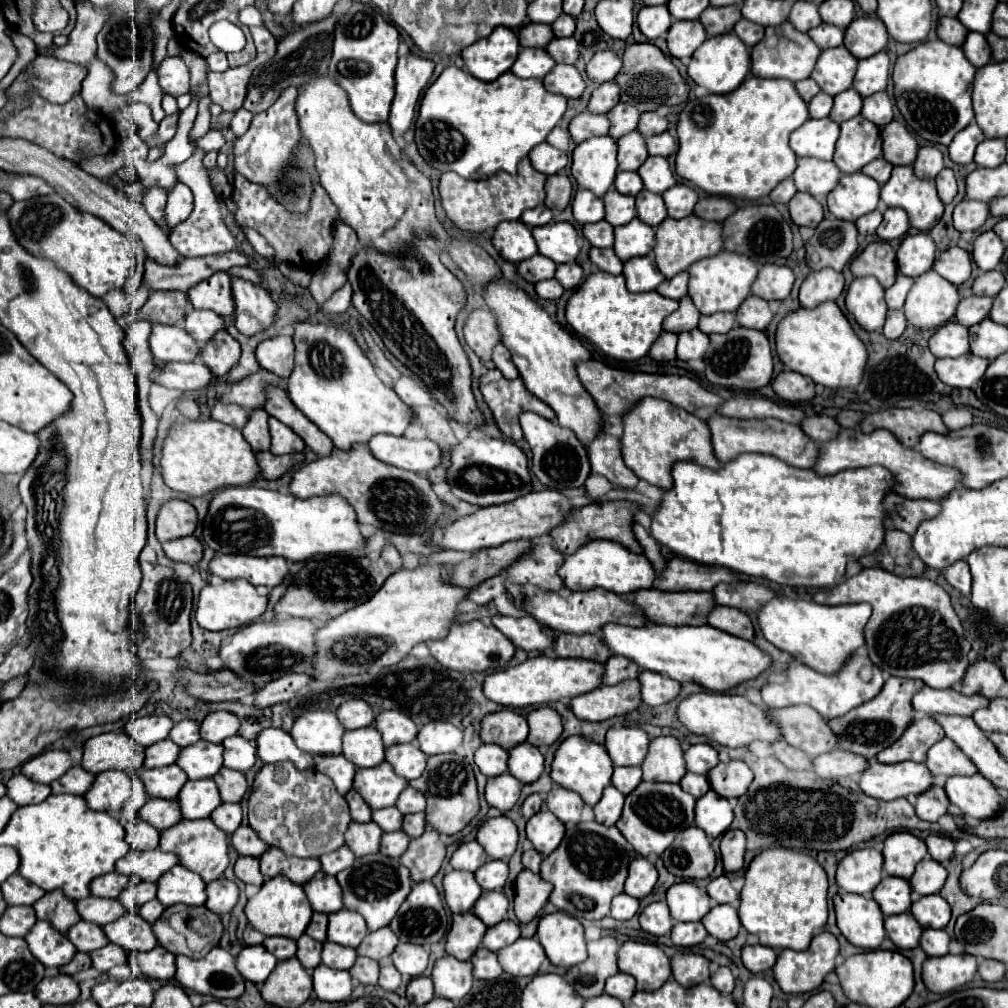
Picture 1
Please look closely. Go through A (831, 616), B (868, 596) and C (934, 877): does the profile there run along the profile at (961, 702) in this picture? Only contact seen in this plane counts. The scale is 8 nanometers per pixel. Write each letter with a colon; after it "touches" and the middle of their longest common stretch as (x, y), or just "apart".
A: apart
B: touches (940, 688)
C: apart

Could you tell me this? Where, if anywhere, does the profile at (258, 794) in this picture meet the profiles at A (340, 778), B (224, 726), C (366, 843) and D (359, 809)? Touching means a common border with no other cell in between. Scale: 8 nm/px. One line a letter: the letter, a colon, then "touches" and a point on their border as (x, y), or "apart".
A: touches (329, 779)
B: apart
C: touches (345, 832)
D: touches (348, 808)

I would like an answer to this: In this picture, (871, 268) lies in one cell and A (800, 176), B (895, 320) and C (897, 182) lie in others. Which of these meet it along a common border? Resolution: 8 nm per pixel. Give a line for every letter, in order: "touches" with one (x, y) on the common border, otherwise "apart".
A: apart
B: apart
C: apart

